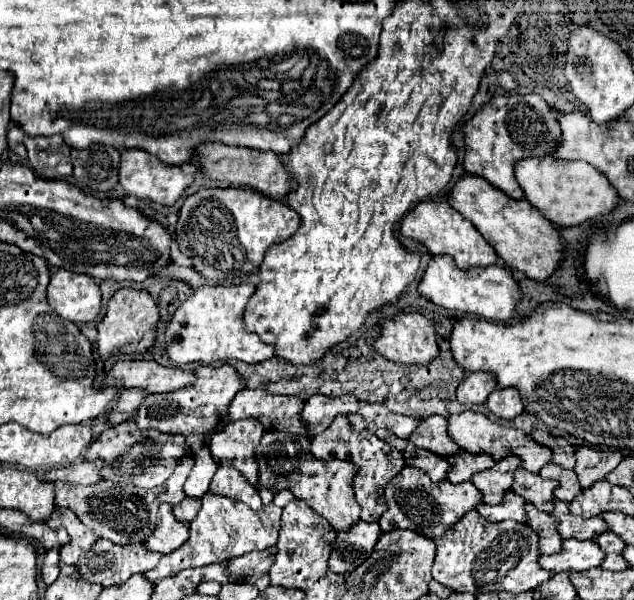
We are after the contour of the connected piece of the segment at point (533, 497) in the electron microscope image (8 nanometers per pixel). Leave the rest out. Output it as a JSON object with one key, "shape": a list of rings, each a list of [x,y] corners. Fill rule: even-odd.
{"shape":[[[518,467],[514,471],[514,485],[510,491],[524,497],[526,503],[532,503],[536,509],[544,513],[552,513],[552,493],[558,487],[558,481],[554,479],[542,479],[540,475],[528,473],[524,467]]]}

